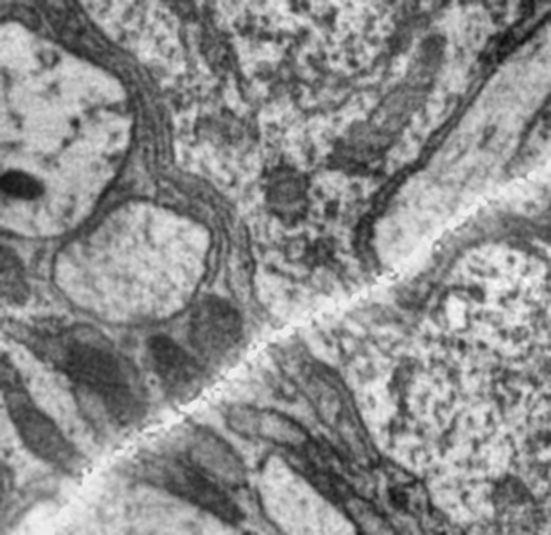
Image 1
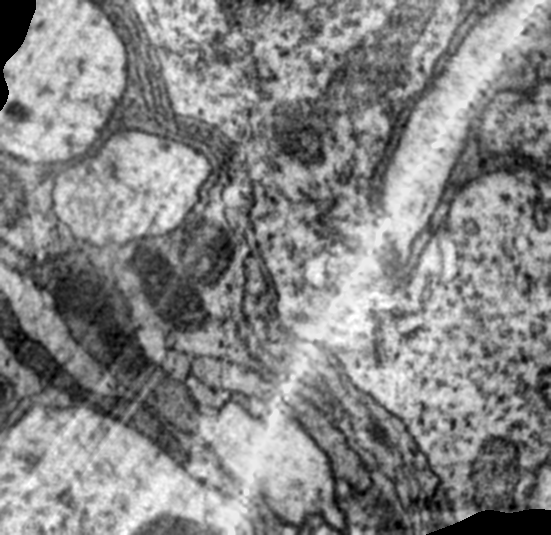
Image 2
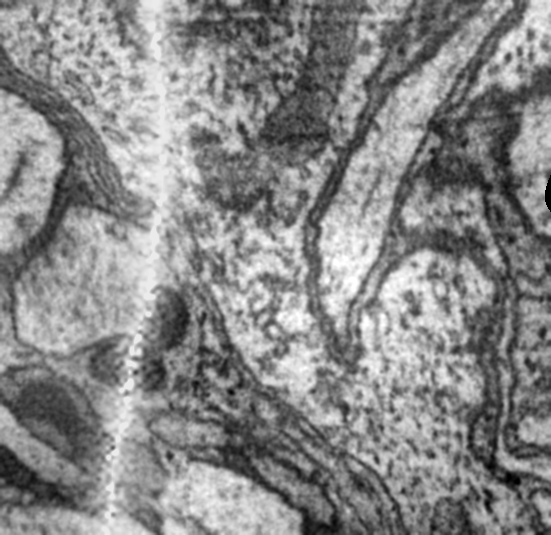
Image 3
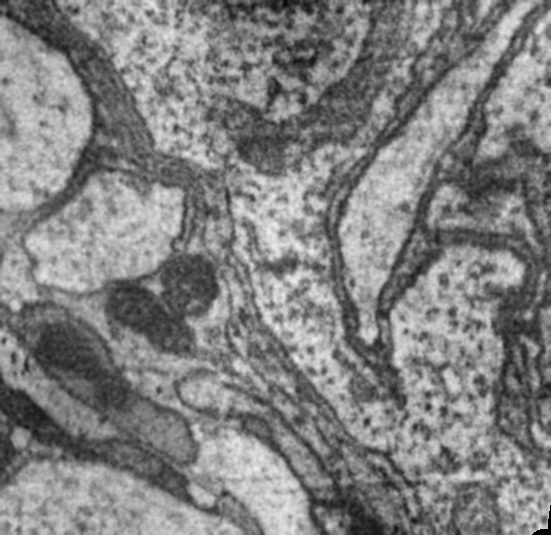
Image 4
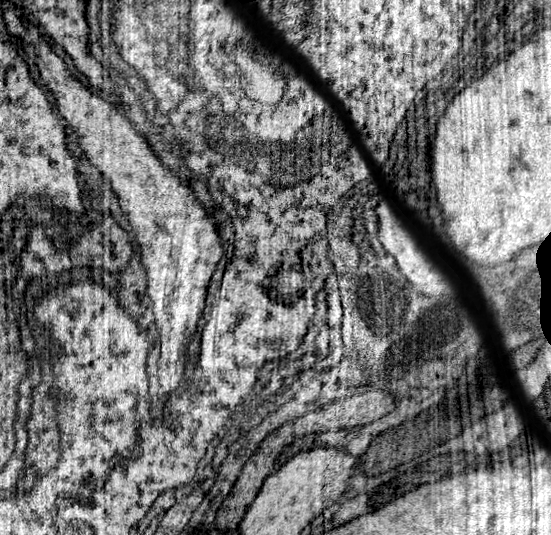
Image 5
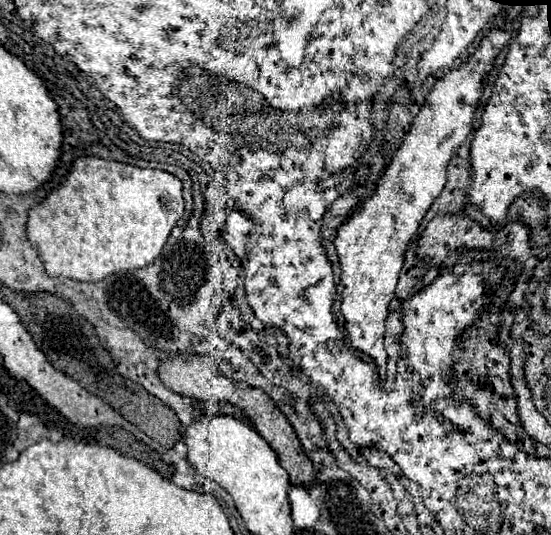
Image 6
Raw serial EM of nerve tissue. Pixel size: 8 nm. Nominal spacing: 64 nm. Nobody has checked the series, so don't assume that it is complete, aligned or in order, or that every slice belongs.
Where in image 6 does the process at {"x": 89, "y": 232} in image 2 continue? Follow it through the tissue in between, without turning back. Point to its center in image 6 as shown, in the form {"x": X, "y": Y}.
{"x": 110, "y": 215}

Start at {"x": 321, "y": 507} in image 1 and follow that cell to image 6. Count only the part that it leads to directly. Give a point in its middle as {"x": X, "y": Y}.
{"x": 224, "y": 450}

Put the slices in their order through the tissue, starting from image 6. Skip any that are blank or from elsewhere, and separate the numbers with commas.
6, 5, 4, 3, 2, 1

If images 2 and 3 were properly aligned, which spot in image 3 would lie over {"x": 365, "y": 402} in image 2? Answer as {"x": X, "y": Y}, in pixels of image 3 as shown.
{"x": 337, "y": 458}

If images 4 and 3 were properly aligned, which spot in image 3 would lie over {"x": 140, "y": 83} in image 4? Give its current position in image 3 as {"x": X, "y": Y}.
{"x": 99, "y": 120}

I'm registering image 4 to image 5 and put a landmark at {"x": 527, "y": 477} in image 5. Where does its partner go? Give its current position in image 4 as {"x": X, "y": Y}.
{"x": 49, "y": 465}

